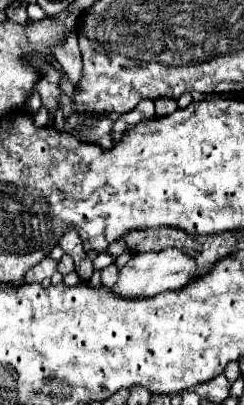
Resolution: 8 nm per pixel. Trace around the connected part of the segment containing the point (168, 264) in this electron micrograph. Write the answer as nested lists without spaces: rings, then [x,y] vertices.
[[[162,249],[162,251],[148,251],[148,253],[136,253],[132,255],[132,259],[128,261],[128,265],[124,265],[120,269],[118,275],[118,283],[112,287],[114,293],[124,295],[124,297],[138,297],[138,299],[146,299],[146,297],[154,297],[162,291],[172,291],[172,289],[182,289],[186,287],[190,281],[196,281],[198,277],[210,273],[212,267],[208,267],[204,273],[198,271],[196,261],[190,255],[184,255],[178,249]]]

